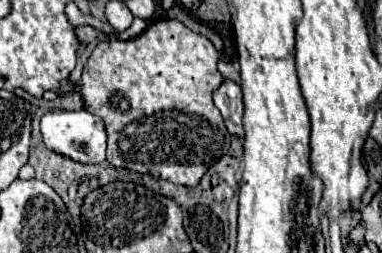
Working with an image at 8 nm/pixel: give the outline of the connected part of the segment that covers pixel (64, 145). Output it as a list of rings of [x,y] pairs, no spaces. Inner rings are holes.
[[[62,110],[62,112],[48,112],[42,118],[42,136],[50,150],[68,156],[72,160],[84,164],[100,164],[106,160],[106,128],[104,120],[90,114],[88,110]]]

